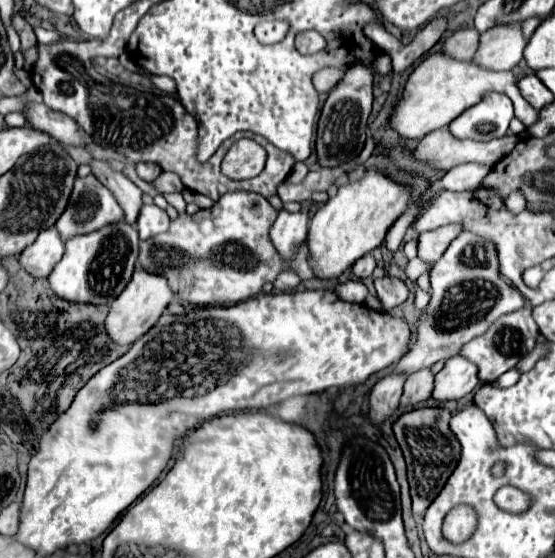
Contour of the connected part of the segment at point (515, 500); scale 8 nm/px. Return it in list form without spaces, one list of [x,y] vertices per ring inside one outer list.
[[[511,486],[501,487],[494,495],[495,504],[510,513],[522,513],[531,506],[529,495]]]

